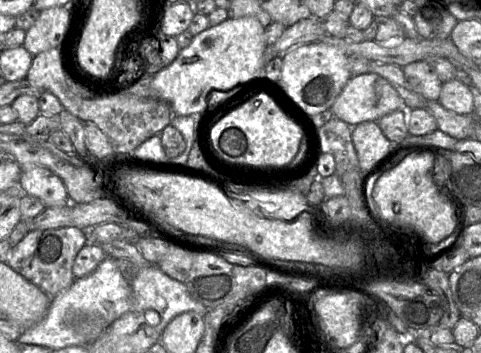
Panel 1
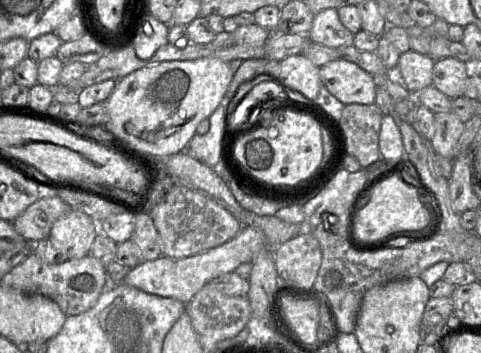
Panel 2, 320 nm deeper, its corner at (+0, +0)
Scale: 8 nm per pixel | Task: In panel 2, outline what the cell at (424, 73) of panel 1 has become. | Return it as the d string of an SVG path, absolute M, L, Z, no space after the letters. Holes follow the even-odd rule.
M409 50L405 53L402 53L399 57L398 65L395 71L395 76L403 83L403 85L413 94L420 92L422 89L431 86L433 84L433 68L435 60L429 55L423 55L415 51Z

